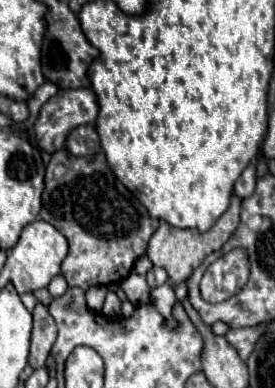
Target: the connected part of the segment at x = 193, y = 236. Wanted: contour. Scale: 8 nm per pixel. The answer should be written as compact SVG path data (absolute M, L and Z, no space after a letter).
M233 195L229 209L219 217L219 221L207 233L199 233L195 229L193 231L191 229L175 229L175 227L167 225L165 221L161 221L159 229L153 233L153 237L149 241L147 257L151 259L151 263L155 267L163 267L167 271L171 287L187 281L189 275L193 273L193 269L197 269L207 255L211 255L213 251L219 251L229 241L233 231L239 227L239 209L241 209L241 201Z

